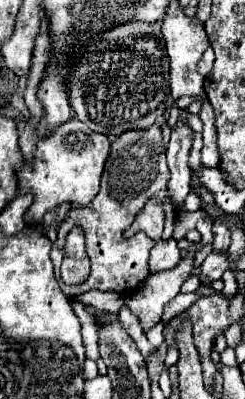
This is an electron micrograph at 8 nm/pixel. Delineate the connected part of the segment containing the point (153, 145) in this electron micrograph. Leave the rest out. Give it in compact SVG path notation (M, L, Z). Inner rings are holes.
M153 123L147 129L131 129L121 133L113 143L109 157L105 161L105 171L101 177L101 191L97 197L85 205L71 209L61 227L58 228L57 240L53 243L50 257L54 265L55 276L59 281L61 291L67 297L81 295L91 289L101 291L117 291L117 293L131 293L137 289L149 275L149 251L153 249L155 241L149 239L143 231L137 231L131 237L125 237L125 231L131 227L137 213L143 209L145 201L149 197L159 197L165 203L165 229L161 239L169 239L175 225L175 207L169 201L167 195L167 181L169 181L169 169L165 161L165 141L161 135L161 127ZM73 227L83 227L85 239L87 239L87 253L91 259L91 275L85 283L65 287L60 275L61 263L64 259L64 245L67 233Z

